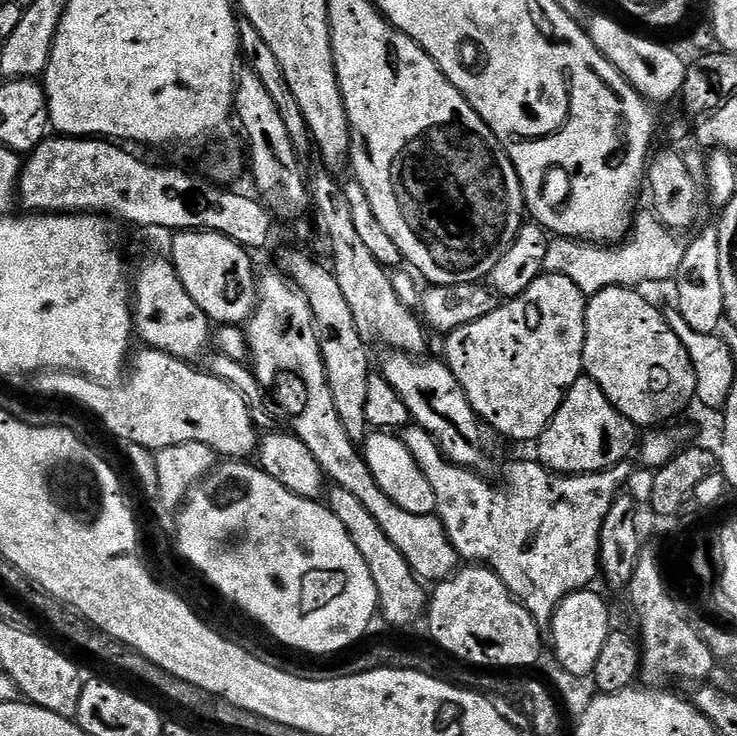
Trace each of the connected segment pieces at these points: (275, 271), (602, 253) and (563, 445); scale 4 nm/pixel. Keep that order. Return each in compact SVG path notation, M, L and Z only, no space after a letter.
M272 266L265 272L259 273L256 282L256 308L246 321L246 335L250 368L254 376L256 372L257 382L268 391L269 398L280 407L281 414L288 419L287 427L292 435L297 436L308 447L310 454L314 454L318 466L322 466L325 477L335 487L350 490L350 494L358 497L358 502L362 502L362 506L370 510L374 522L378 522L386 538L390 538L390 542L398 546L402 558L406 558L406 562L421 581L439 582L448 579L453 572L457 571L458 557L448 537L448 531L444 528L444 523L435 514L423 516L410 514L410 510L402 510L384 493L382 486L374 482L374 474L370 474L368 463L364 461L363 451L352 441L350 434L346 434L342 426L342 418L338 418L338 410L334 410L334 394L330 394L330 382L326 382L326 366L322 362L322 350L310 306L279 267Z
M657 220L633 223L629 237L618 245L596 245L591 242L571 240L568 237L553 237L546 250L543 271L562 274L574 282L586 298L591 298L606 288L639 287L654 280L673 281L682 264L685 243L680 242L663 223Z
M581 374L564 396L562 406L558 406L558 414L554 414L547 430L540 436L538 460L553 474L578 476L582 472L607 472L614 465L625 463L637 444L636 425L617 410L606 394L602 394L598 382Z

